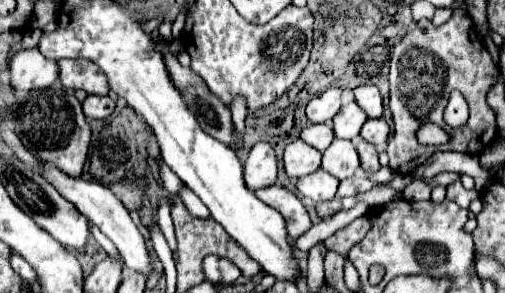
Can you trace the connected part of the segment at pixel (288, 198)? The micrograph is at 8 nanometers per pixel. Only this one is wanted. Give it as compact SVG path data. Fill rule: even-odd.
M271 185L271 187L259 189L255 193L263 203L277 209L285 217L287 233L289 233L291 239L301 237L311 227L311 219L309 219L309 213L307 213L305 205L291 191L287 191L285 187Z

